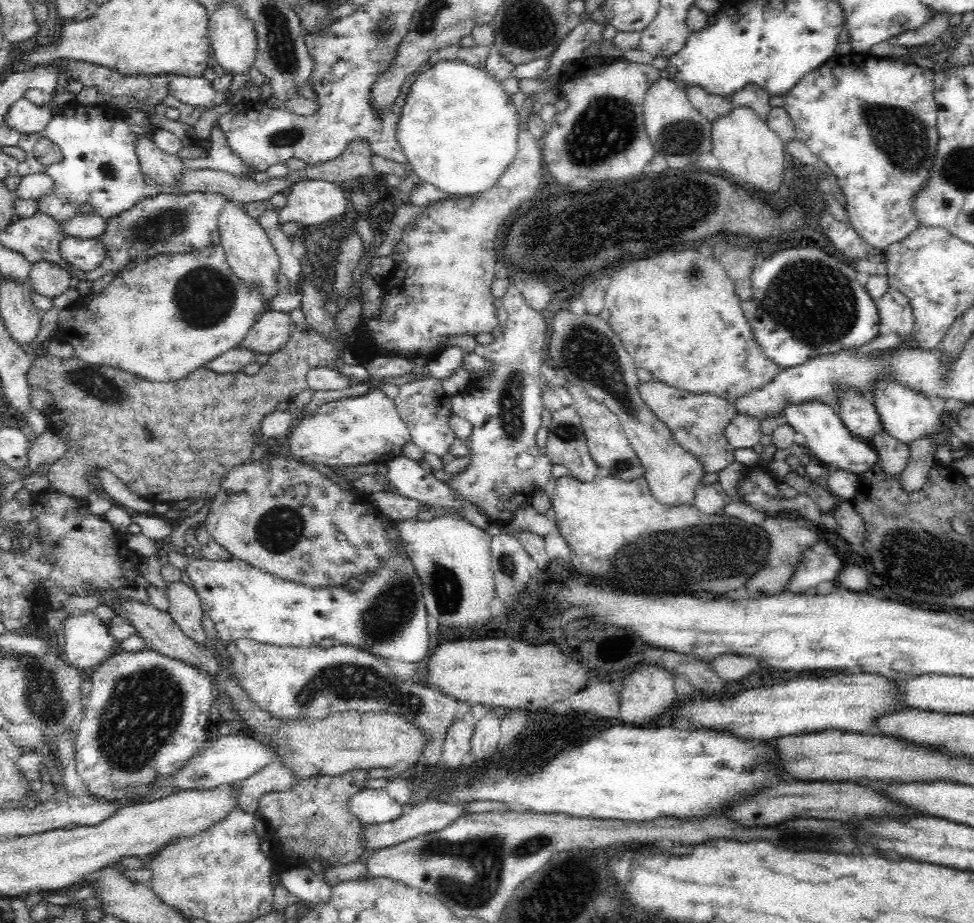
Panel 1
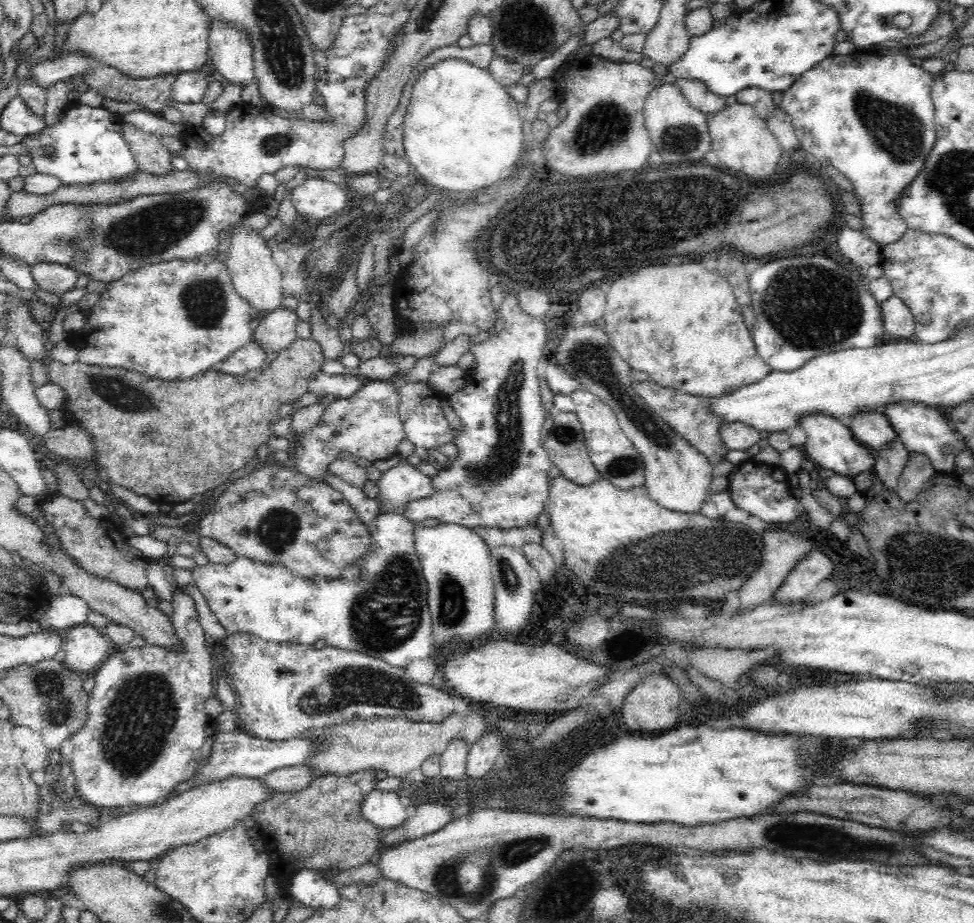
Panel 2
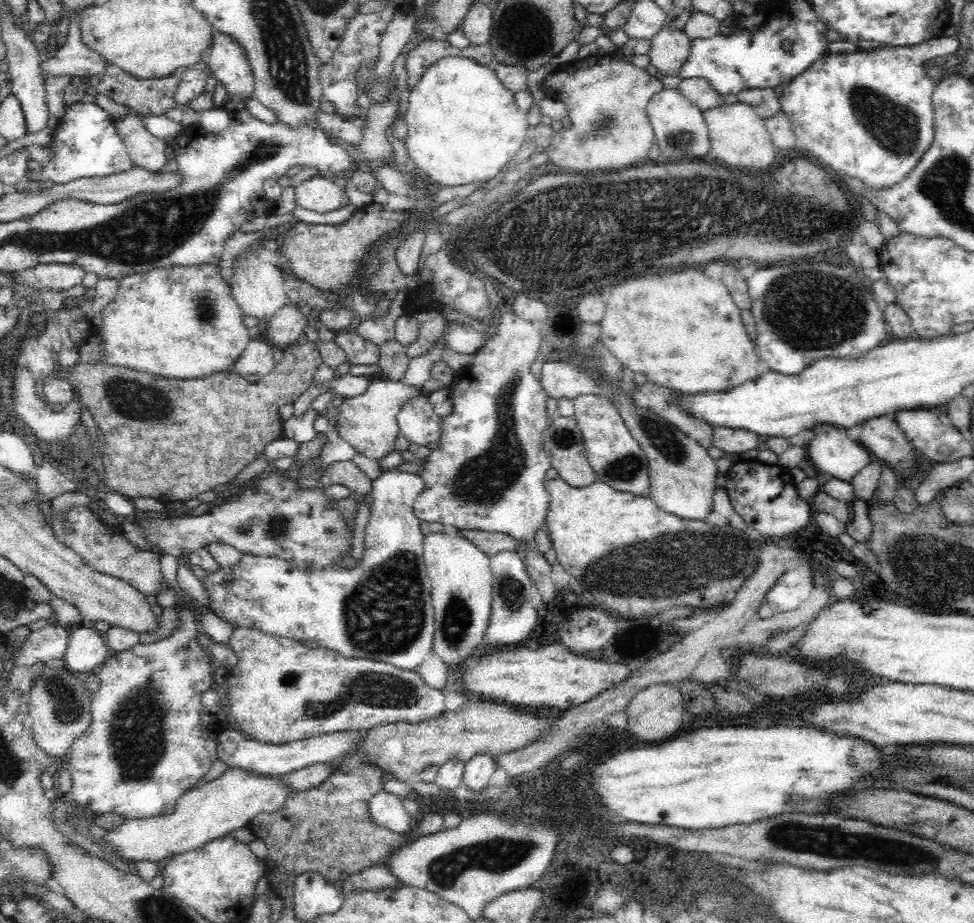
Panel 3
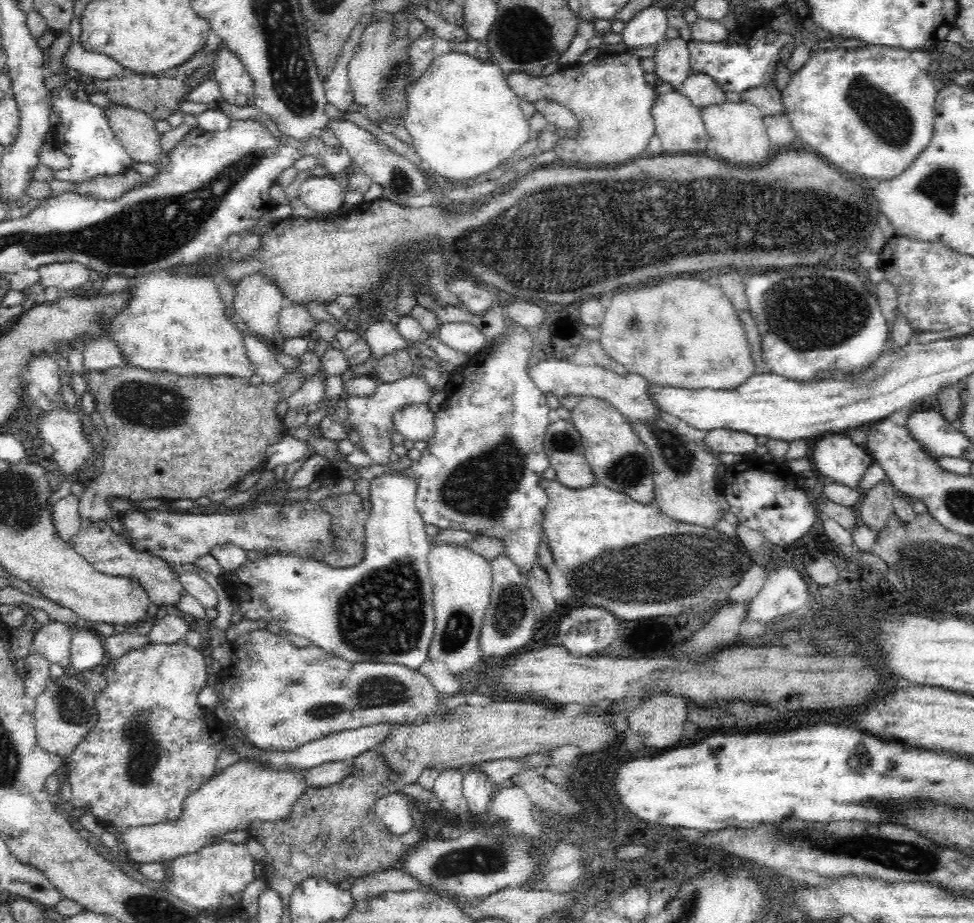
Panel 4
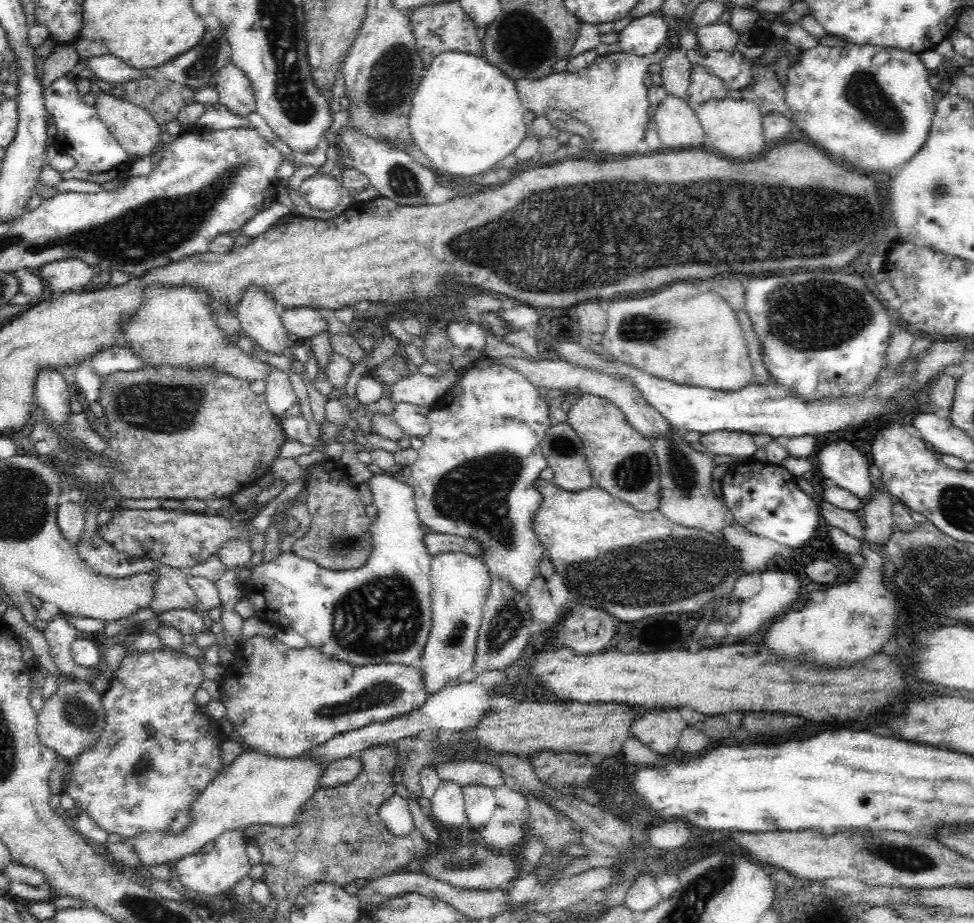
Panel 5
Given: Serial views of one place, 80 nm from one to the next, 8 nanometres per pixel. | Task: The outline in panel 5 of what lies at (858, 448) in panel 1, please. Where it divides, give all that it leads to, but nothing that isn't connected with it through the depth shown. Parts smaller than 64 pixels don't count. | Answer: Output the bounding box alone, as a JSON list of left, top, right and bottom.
[816,442,878,503]

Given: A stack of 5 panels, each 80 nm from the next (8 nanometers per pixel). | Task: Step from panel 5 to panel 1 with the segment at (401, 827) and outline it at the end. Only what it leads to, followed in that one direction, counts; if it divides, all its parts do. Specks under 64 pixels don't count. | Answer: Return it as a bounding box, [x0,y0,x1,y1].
[347,788,406,825]

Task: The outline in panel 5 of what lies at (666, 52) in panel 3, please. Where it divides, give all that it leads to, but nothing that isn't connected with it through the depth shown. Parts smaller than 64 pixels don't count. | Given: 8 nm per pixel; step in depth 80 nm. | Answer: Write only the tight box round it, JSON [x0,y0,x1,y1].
[661,47,693,102]

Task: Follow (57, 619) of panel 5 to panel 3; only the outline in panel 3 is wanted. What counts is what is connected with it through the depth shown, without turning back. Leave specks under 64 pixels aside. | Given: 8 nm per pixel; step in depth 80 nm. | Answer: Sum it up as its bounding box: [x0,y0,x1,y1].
[13,622,70,668]

